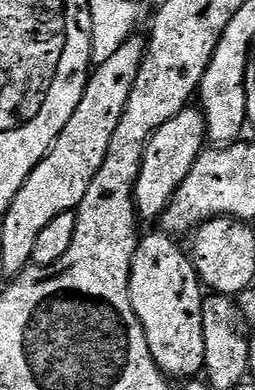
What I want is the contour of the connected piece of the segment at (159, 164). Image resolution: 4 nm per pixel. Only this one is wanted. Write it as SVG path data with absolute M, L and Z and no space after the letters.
M188 108L177 112L173 120L161 124L155 135L145 148L145 156L141 160L141 172L135 185L135 213L144 223L162 219L163 213L169 208L177 188L185 184L185 178L193 168L208 145L207 121L202 109Z

